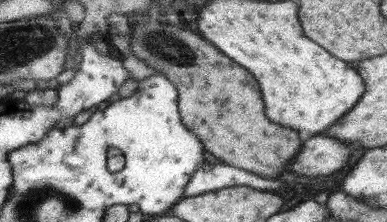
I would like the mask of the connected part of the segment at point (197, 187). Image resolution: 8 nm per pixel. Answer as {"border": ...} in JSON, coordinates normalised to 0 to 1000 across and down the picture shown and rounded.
{"border":[[[530,730],[494,788],[494,806],[478,847],[475,887],[519,878],[530,865],[599,838],[643,838],[661,856],[703,869],[729,838],[729,820],[667,793],[592,739],[537,739],[537,730]]]}

